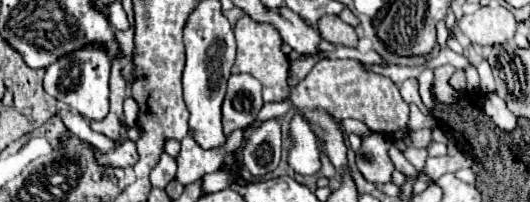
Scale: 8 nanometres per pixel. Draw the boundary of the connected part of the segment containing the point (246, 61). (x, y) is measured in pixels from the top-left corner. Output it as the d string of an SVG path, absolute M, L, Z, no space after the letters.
M250 16L246 18L244 24L238 24L238 58L232 66L232 72L246 72L256 80L260 80L264 102L276 102L290 96L288 70L290 70L290 60L282 52L282 38L274 26L256 24Z

